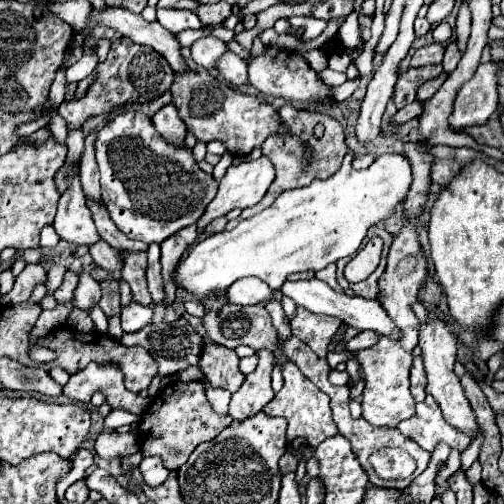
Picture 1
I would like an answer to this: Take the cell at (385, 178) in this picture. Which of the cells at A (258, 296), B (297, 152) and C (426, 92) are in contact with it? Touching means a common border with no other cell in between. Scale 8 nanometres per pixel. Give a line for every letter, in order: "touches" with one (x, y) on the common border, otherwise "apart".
A: touches (252, 276)
B: touches (287, 190)
C: apart

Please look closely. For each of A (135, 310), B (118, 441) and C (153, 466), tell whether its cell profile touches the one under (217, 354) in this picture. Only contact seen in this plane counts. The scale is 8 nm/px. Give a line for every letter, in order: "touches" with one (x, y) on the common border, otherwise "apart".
A: apart
B: apart
C: apart

